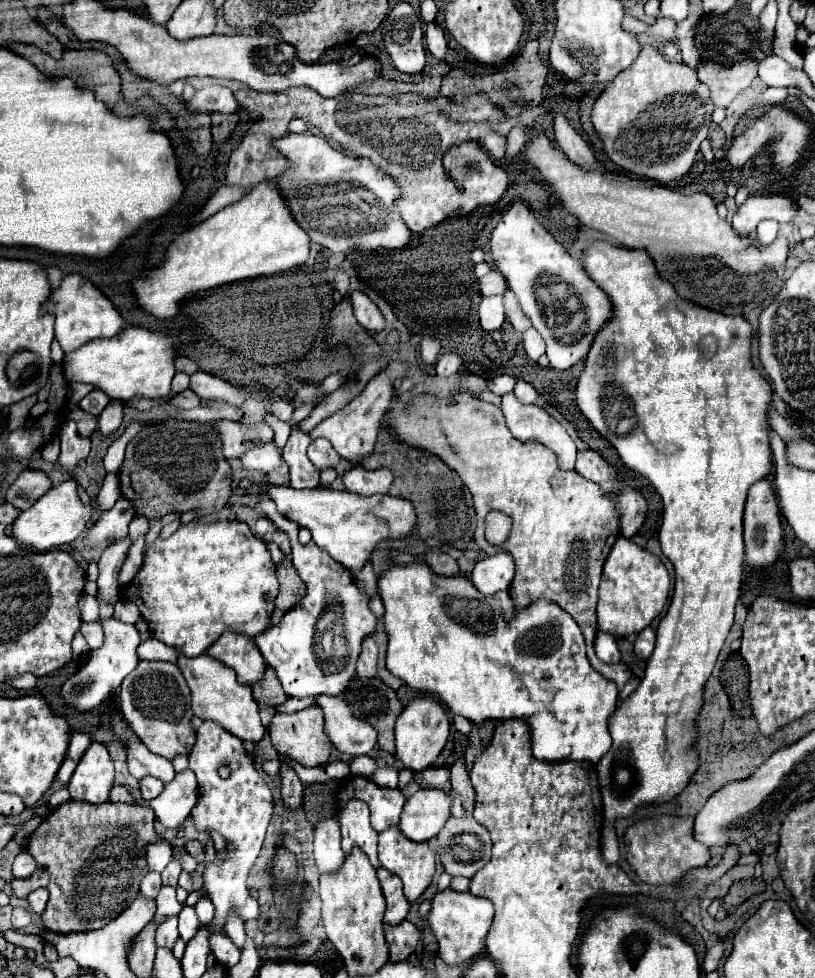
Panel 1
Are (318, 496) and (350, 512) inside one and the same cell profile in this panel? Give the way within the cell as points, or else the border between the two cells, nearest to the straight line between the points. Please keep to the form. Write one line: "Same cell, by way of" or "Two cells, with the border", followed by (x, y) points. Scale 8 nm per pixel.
Same cell, by way of (334, 505)

